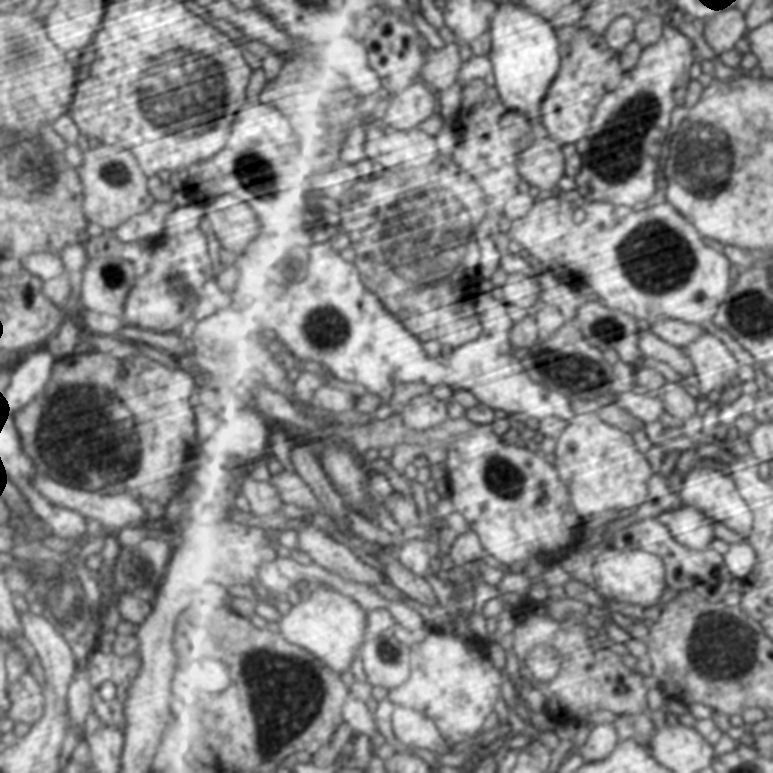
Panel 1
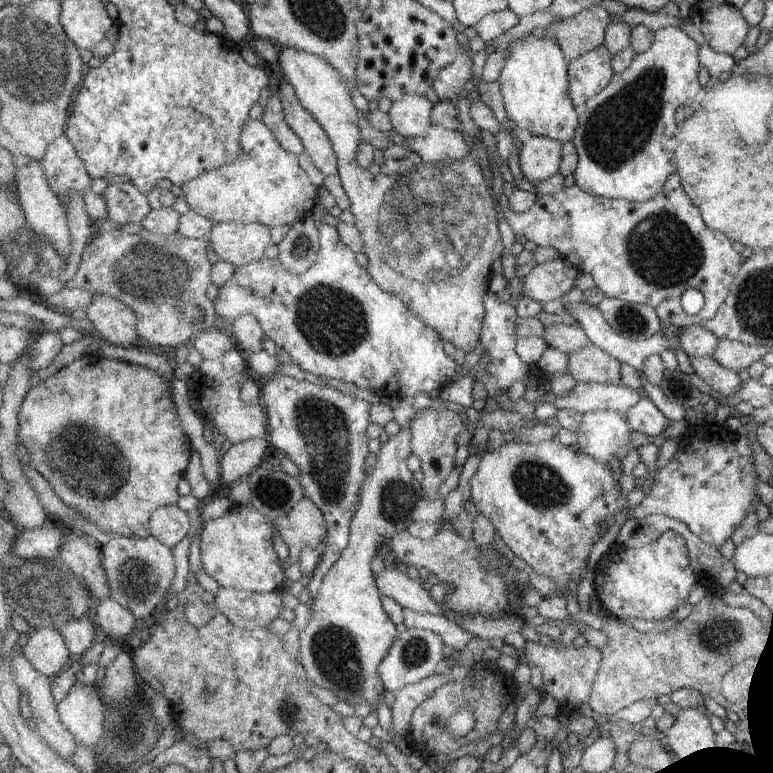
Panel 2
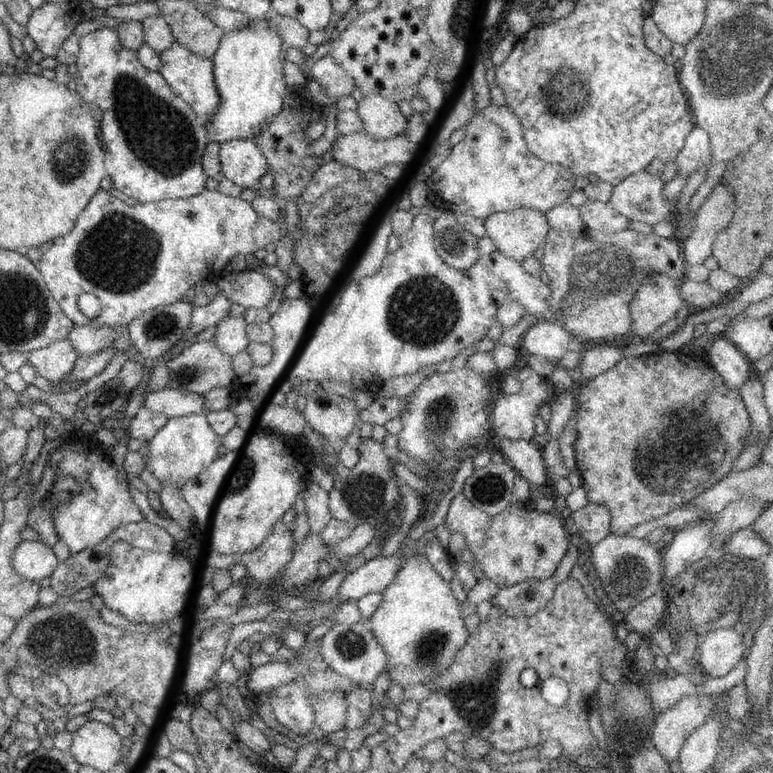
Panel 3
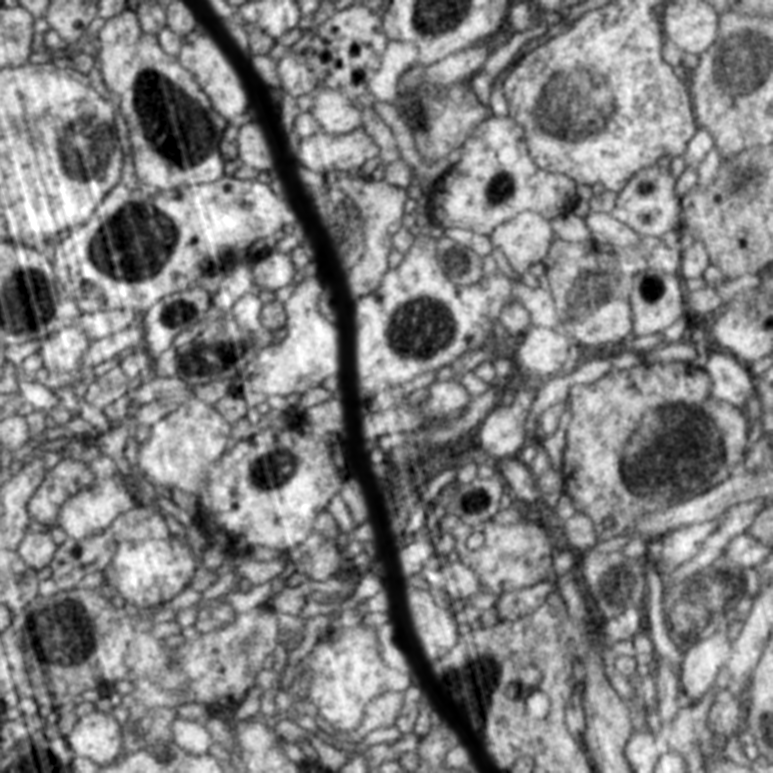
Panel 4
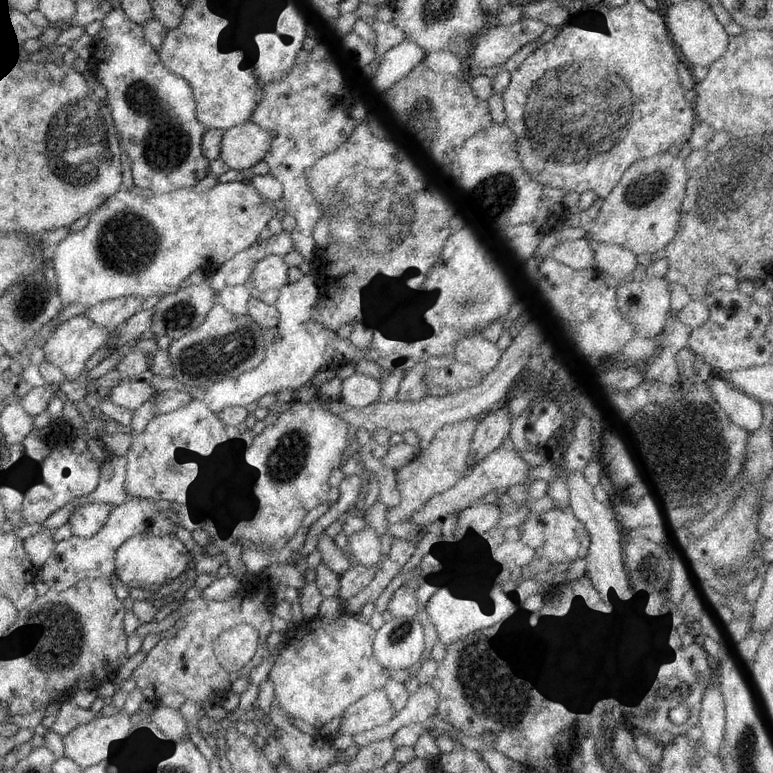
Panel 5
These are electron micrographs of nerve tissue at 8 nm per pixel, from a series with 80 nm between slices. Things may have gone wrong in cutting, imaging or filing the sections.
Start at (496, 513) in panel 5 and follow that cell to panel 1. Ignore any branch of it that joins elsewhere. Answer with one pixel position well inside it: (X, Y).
(335, 558)

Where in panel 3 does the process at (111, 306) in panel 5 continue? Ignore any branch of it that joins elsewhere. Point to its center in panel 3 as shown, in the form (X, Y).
(86, 341)

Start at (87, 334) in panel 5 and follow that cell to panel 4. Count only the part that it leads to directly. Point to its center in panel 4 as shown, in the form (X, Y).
(63, 352)

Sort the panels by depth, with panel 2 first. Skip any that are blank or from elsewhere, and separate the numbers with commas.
2, 3, 4, 1, 5

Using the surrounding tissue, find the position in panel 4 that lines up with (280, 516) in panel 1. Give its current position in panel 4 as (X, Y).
(464, 517)

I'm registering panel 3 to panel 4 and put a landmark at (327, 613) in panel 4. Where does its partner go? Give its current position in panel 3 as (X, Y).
(284, 614)

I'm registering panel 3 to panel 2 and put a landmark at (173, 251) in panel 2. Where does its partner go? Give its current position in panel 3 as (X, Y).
(586, 245)

